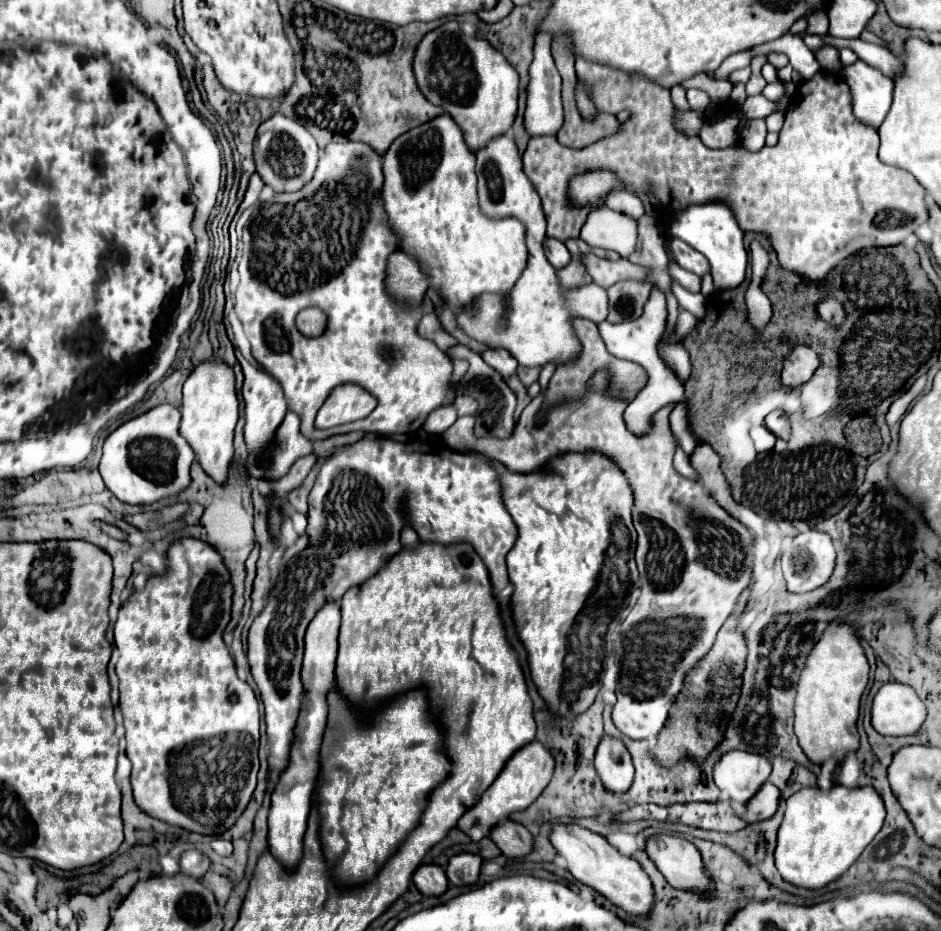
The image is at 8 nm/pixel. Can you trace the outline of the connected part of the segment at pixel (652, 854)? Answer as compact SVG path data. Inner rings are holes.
M655 834L645 840L645 852L673 888L687 888L711 896L713 884L703 872L701 854L681 836Z

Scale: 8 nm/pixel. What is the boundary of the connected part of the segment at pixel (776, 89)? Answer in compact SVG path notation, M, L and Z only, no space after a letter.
M767 84L767 86L763 88L763 96L765 96L767 100L777 102L777 100L781 100L783 96L788 96L788 94L781 84Z

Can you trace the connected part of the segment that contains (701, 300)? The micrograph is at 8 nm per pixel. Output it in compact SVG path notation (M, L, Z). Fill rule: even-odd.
M672 279L671 291L678 304L683 309L691 312L698 319L702 319L706 313L705 298L701 293L691 293Z

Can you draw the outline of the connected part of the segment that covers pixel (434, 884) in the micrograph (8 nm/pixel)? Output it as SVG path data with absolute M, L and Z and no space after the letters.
M421 864L413 874L413 884L423 896L439 896L447 890L447 876L439 864Z

